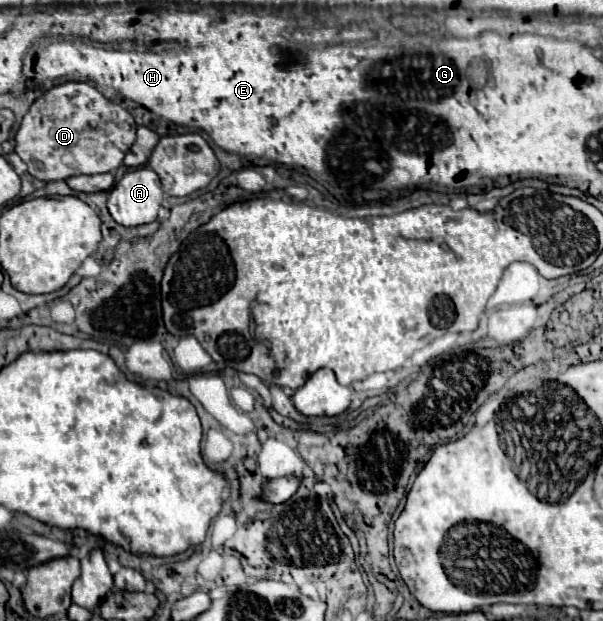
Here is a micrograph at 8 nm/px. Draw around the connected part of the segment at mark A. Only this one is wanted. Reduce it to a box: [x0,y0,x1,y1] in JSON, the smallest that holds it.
[108,167,164,227]

